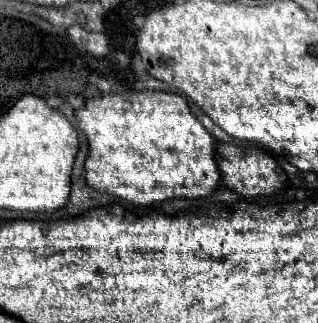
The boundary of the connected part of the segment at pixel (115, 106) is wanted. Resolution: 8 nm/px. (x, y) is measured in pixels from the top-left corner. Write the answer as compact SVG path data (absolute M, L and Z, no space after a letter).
M143 90L129 100L119 100L117 94L103 94L85 100L85 106L75 110L77 128L85 134L89 156L85 160L85 182L89 188L113 194L137 206L151 206L167 198L203 198L219 184L219 170L213 162L213 136L189 112L187 100L179 94Z

